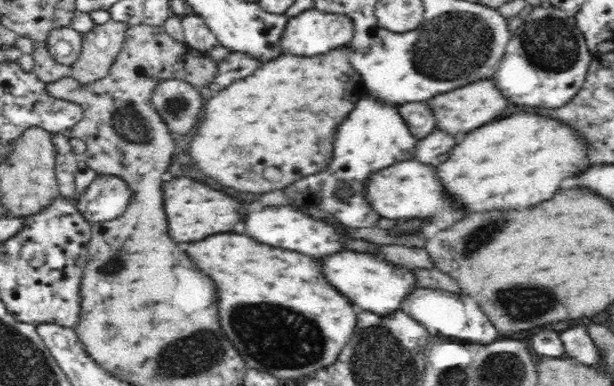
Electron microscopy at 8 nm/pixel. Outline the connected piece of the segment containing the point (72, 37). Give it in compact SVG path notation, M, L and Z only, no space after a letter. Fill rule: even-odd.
M74 27L71 29L54 30L49 39L49 52L59 65L72 67L80 55L82 37Z

